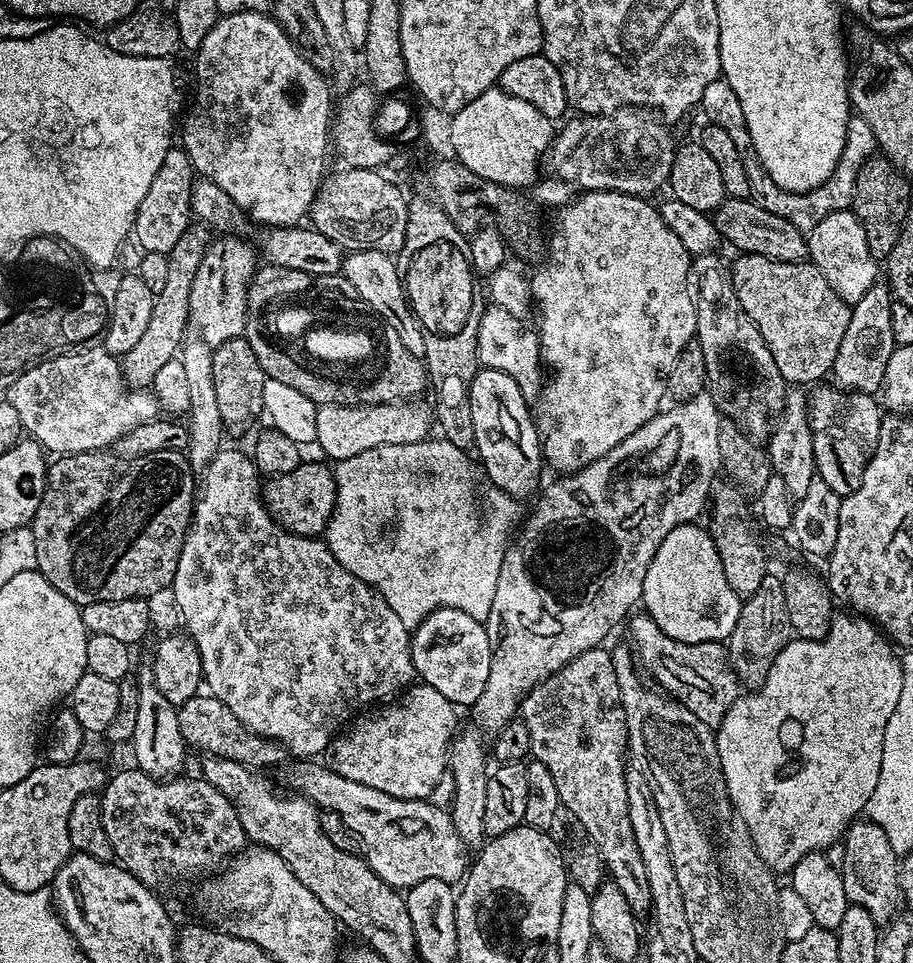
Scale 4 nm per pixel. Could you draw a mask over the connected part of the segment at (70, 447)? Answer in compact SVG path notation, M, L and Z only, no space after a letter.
M84 346L26 370L6 389L6 402L22 418L24 432L49 453L99 452L162 412L151 391L128 386L121 365L104 347Z

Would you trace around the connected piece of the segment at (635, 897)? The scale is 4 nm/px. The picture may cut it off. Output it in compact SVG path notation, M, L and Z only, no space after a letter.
M601 646L591 648L578 658L566 662L557 672L552 672L540 684L535 684L520 701L519 719L526 722L530 730L531 759L542 762L558 789L561 805L578 823L584 827L587 839L598 850L611 883L622 890L626 902L630 902L633 912L644 914L651 909L650 882L646 878L646 866L638 850L638 841L634 839L634 829L630 826L630 806L626 806L626 745L628 727L620 701L618 674L614 674L614 662L611 651Z

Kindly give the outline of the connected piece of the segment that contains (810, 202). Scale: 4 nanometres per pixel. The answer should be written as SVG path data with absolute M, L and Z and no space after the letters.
M723 78L710 82L710 86L702 90L698 108L699 111L704 111L703 119L707 123L722 126L722 130L730 134L734 146L738 146L738 154L742 154L742 166L746 166L746 178L750 178L751 200L770 210L770 214L778 214L778 218L786 218L786 222L794 222L794 226L798 226L806 234L811 228L818 226L822 218L851 209L858 182L858 170L862 170L865 162L873 159L878 152L874 130L870 130L870 126L861 116L853 115L848 122L842 158L838 158L838 164L834 166L834 172L826 178L826 182L822 182L822 186L809 192L787 192L782 190L774 182L774 178L770 178L770 174L766 174L766 170L760 165L760 159L752 149L750 134L746 130L746 118L742 118L742 102L738 102L738 94L730 90L730 86Z

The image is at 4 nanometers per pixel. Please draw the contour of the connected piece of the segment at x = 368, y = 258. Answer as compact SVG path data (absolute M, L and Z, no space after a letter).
M362 250L361 252L349 252L345 255L342 265L342 275L348 279L350 286L354 286L359 303L369 304L382 319L387 327L392 329L398 338L402 338L403 345L411 354L423 357L424 331L420 323L416 321L416 315L408 305L408 298L404 295L404 285L401 273L391 255L378 250Z

